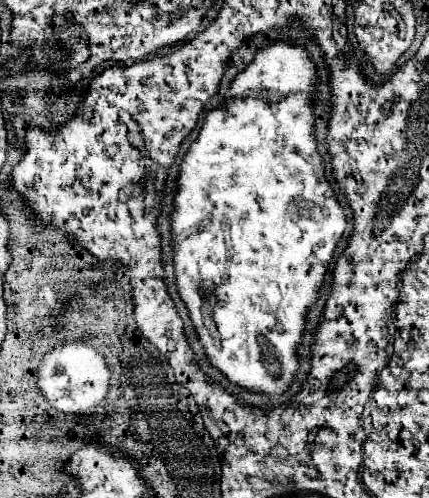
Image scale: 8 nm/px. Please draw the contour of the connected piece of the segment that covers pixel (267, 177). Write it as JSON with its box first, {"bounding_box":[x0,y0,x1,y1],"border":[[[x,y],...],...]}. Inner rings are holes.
{"bounding_box":[171,41,347,399],"border":[[[277,41],[277,43],[261,49],[257,53],[255,61],[235,77],[223,105],[219,105],[217,109],[207,113],[197,141],[191,143],[187,155],[183,157],[181,173],[179,173],[179,181],[177,181],[179,191],[175,197],[175,211],[171,215],[177,289],[179,289],[179,295],[189,309],[189,315],[195,323],[197,335],[199,335],[211,363],[221,373],[225,373],[229,377],[229,381],[233,381],[245,389],[257,391],[269,399],[283,397],[289,389],[289,383],[293,381],[293,375],[297,373],[299,361],[297,361],[295,349],[303,337],[305,315],[307,315],[311,303],[317,299],[317,289],[323,283],[325,271],[329,269],[329,265],[333,261],[333,251],[335,251],[339,239],[343,237],[343,231],[347,225],[345,211],[339,205],[333,189],[329,187],[329,183],[323,175],[323,159],[317,153],[317,139],[315,139],[315,129],[313,129],[315,119],[313,119],[313,107],[311,107],[315,83],[317,83],[315,65],[311,63],[305,49],[287,45],[283,41]]]}

